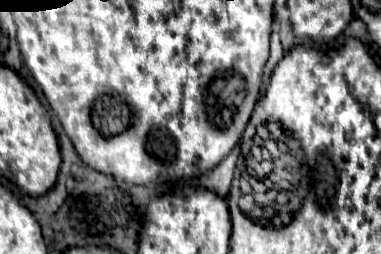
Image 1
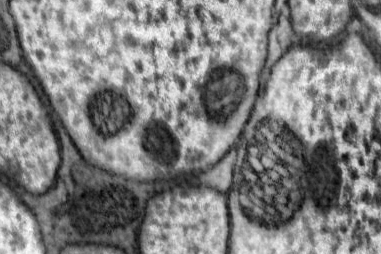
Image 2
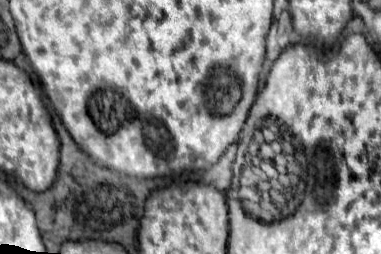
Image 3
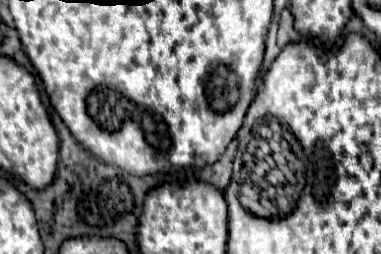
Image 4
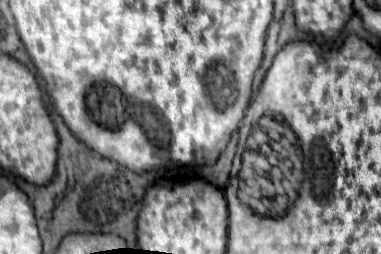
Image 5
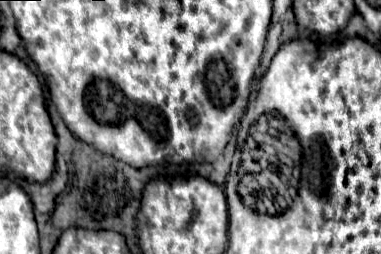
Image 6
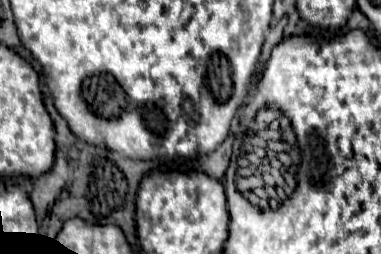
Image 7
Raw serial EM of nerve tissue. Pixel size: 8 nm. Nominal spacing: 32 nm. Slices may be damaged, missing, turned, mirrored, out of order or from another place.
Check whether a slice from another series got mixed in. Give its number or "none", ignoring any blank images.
none

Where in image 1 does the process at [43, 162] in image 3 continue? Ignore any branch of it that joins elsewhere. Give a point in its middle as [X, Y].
[3, 119]

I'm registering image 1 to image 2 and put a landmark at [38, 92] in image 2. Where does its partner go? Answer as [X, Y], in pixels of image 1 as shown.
[38, 92]

